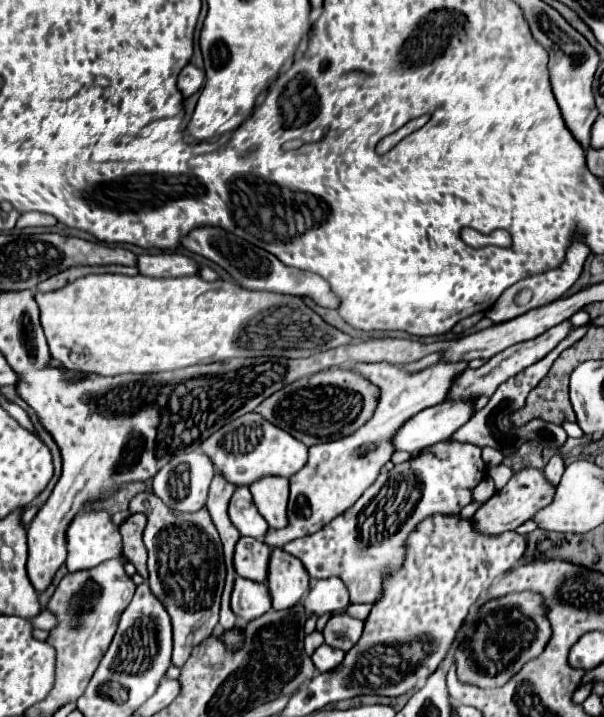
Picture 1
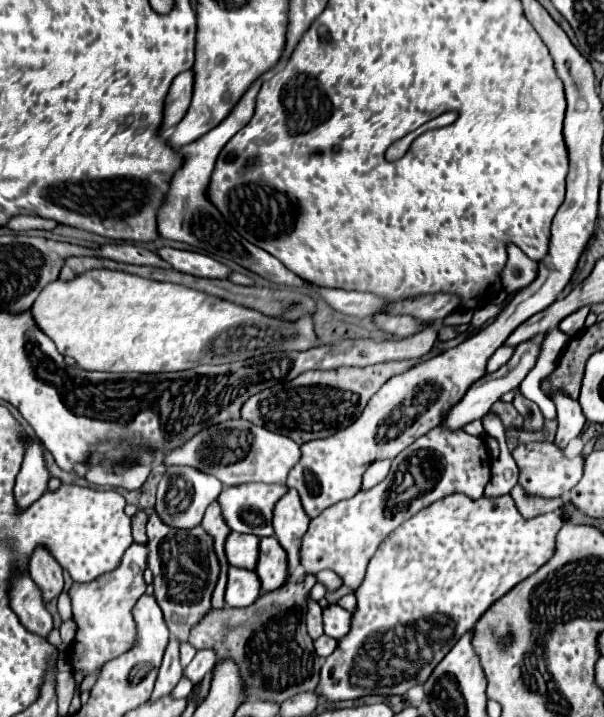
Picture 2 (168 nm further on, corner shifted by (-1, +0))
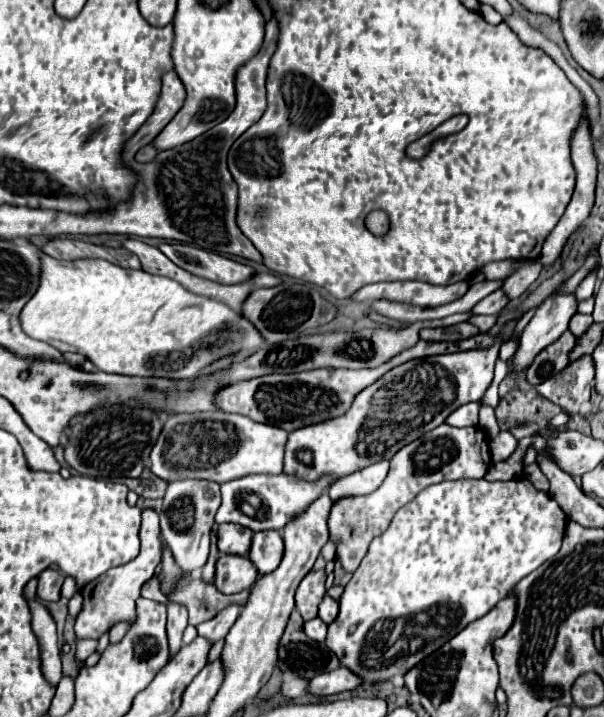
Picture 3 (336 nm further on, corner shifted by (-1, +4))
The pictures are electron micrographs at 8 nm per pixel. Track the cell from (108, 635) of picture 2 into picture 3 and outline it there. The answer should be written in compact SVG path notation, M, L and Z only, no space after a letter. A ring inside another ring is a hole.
M152 509L142 511L142 527L140 527L140 553L136 559L132 559L126 565L114 567L100 575L98 579L90 581L82 587L82 611L76 617L76 637L80 639L100 639L104 633L108 633L116 623L128 623L132 627L136 623L136 599L140 597L142 585L152 579L156 565L160 563L160 525L158 525L158 513Z

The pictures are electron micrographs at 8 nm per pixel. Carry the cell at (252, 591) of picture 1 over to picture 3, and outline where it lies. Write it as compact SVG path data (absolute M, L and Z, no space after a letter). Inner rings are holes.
M220 555L216 563L216 587L224 595L246 591L258 579L254 563L246 555Z

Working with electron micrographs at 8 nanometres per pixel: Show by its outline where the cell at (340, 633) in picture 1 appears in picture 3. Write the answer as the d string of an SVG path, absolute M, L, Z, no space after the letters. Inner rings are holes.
M324 595L324 599L322 599L322 603L320 603L320 609L318 609L318 617L326 623L326 625L330 625L336 617L338 617L338 601L336 599L332 599L330 595Z

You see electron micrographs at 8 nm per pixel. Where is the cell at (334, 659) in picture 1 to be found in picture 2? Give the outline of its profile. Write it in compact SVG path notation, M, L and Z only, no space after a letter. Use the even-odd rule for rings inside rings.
M322 635L322 637L318 637L318 639L314 641L316 653L318 653L320 657L328 657L328 655L336 649L336 645L338 645L338 641L332 639L332 637L328 637L328 635Z

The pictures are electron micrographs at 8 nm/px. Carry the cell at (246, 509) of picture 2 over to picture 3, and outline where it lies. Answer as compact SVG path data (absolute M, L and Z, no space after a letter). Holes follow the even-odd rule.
M286 473L280 475L248 475L222 485L222 505L216 513L216 523L238 523L248 529L264 531L264 519L274 529L282 529L290 517L302 513L312 501L316 501L332 483L332 477L324 477L318 483L300 481Z

